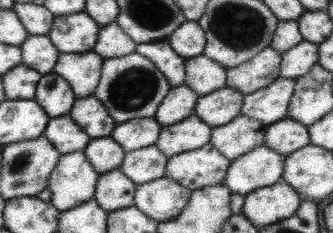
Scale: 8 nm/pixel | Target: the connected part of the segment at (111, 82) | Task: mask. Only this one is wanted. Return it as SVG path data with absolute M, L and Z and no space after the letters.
M136 52L103 59L98 85L92 95L102 102L115 124L134 118L154 117L158 104L170 90L166 78L151 61Z

